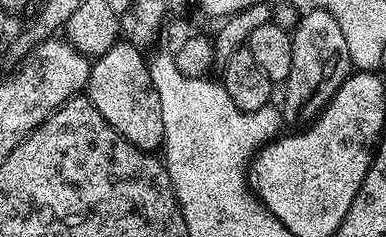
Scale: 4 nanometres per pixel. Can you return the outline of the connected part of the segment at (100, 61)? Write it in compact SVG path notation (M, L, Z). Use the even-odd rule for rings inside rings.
M118 41L106 53L95 56L91 64L86 97L106 117L114 130L130 145L140 151L156 153L164 146L164 126L162 125L162 101L152 84L148 72L149 60L139 48L127 41Z

